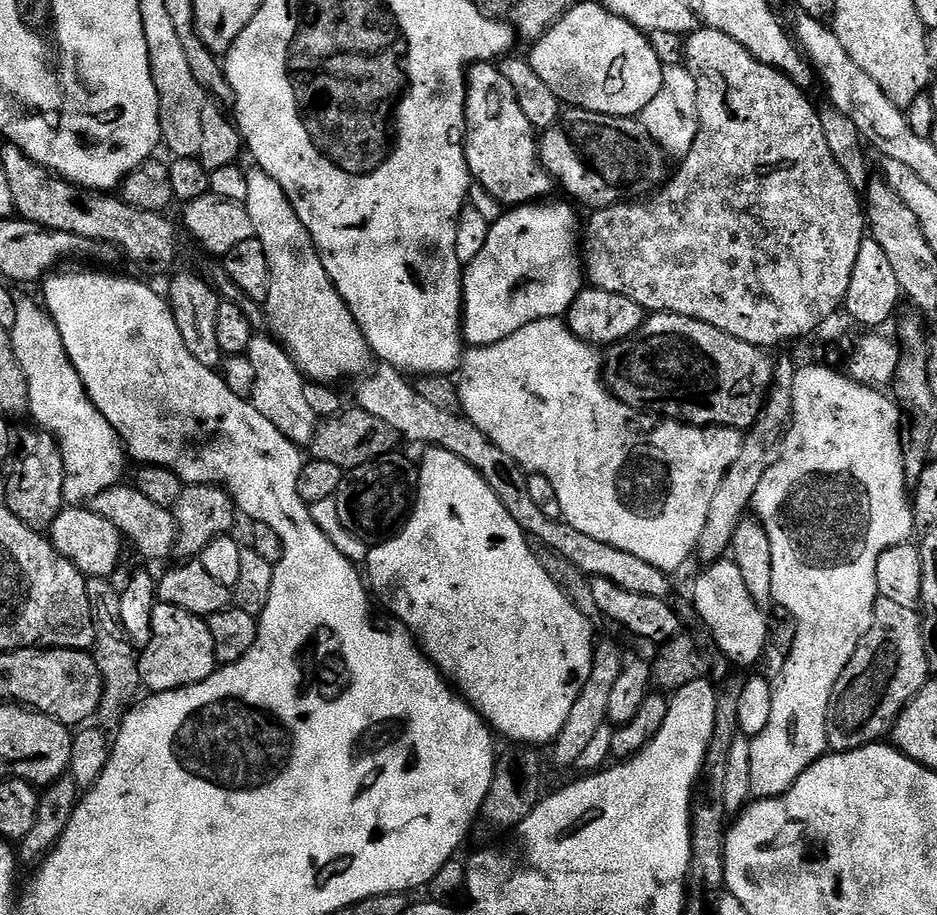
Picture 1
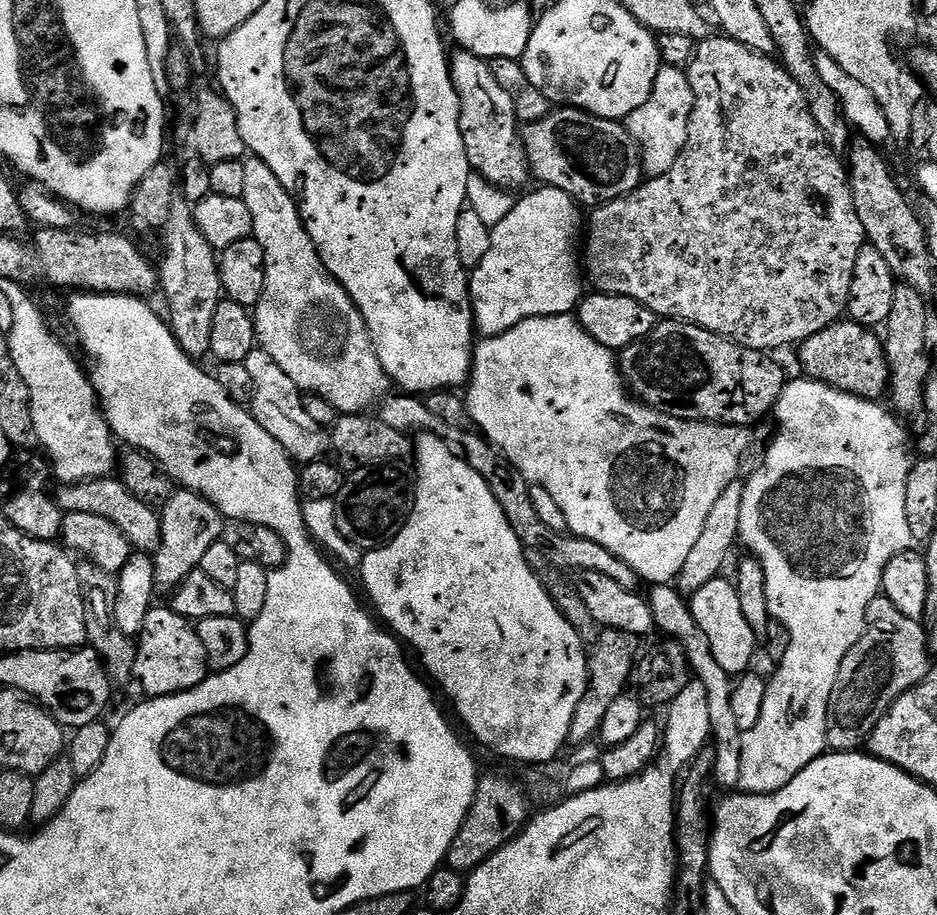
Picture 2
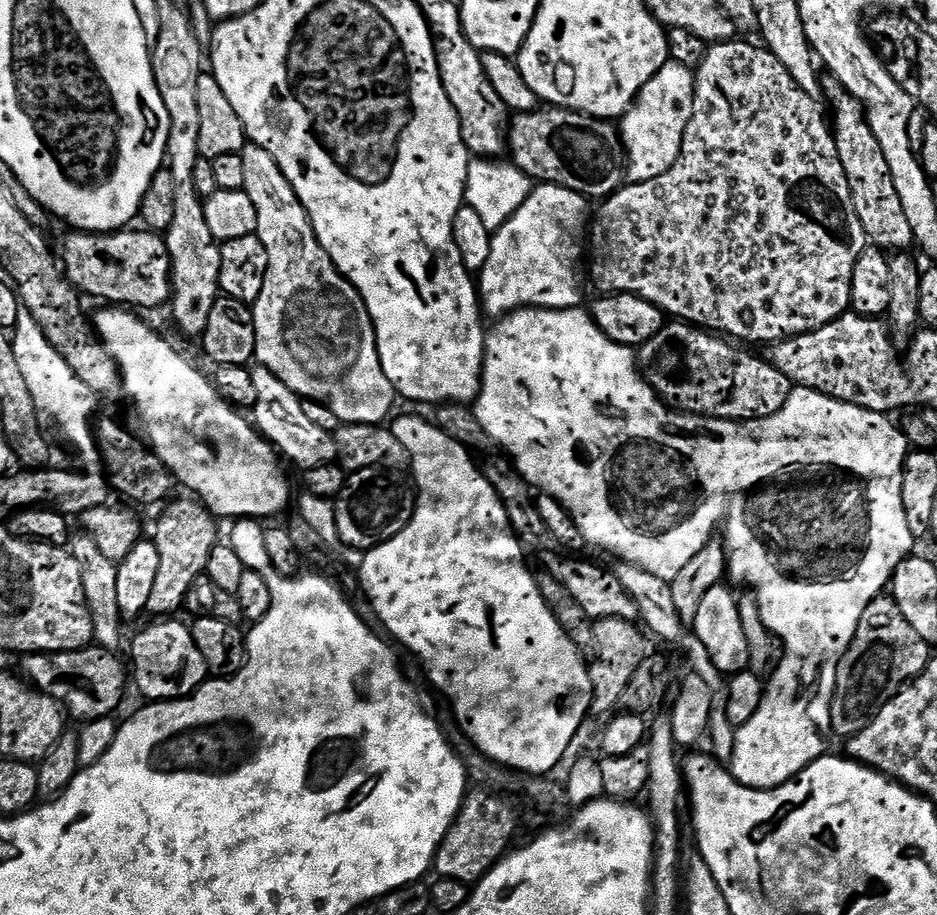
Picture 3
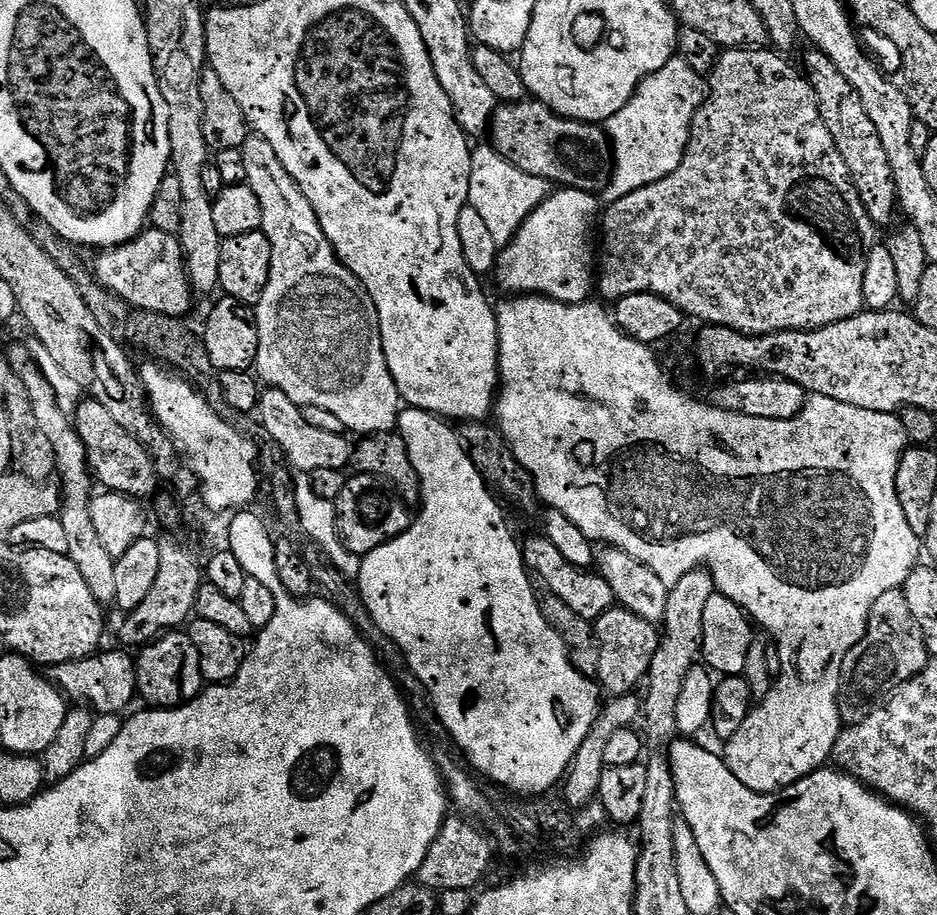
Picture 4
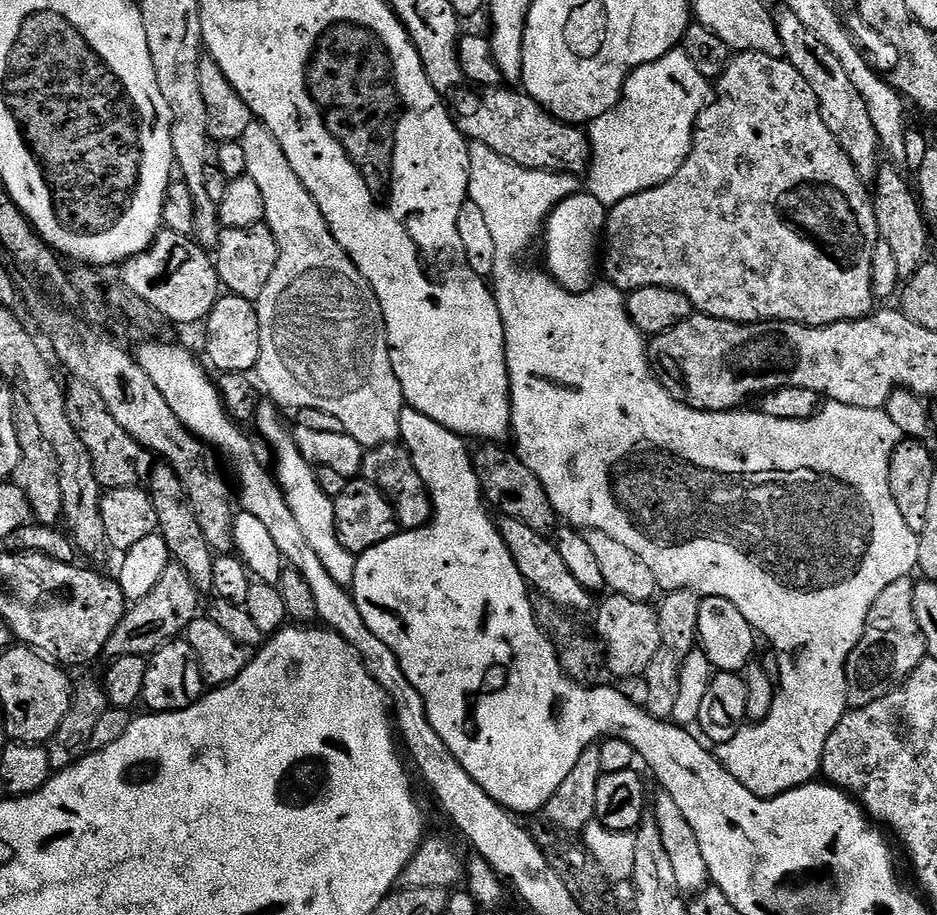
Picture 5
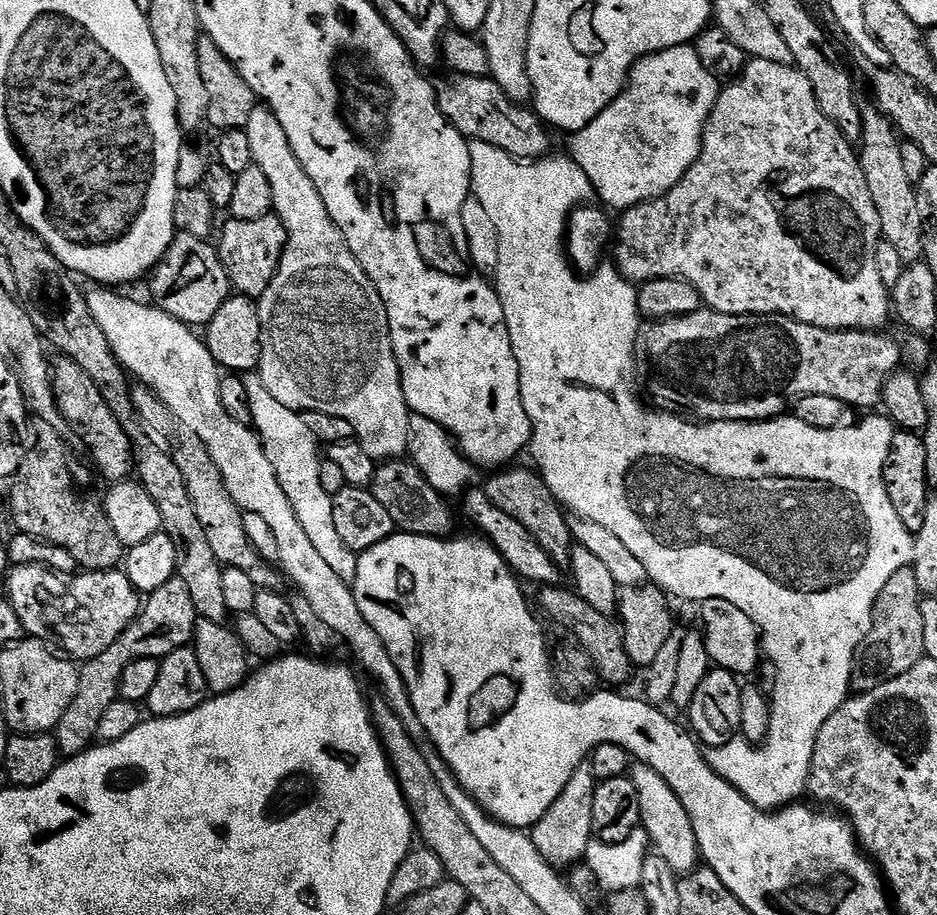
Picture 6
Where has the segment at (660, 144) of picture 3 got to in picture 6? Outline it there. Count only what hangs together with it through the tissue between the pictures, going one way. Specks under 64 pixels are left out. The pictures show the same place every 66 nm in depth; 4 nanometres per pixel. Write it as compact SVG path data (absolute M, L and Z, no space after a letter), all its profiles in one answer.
M679 44L649 56L643 56L631 68L624 90L619 98L610 102L590 126L580 132L571 133L572 149L570 155L590 178L593 193L600 196L599 203L613 213L622 214L627 208L645 204L648 200L657 200L676 185L694 166L700 153L704 127L720 96L721 81L698 59L695 47Z

